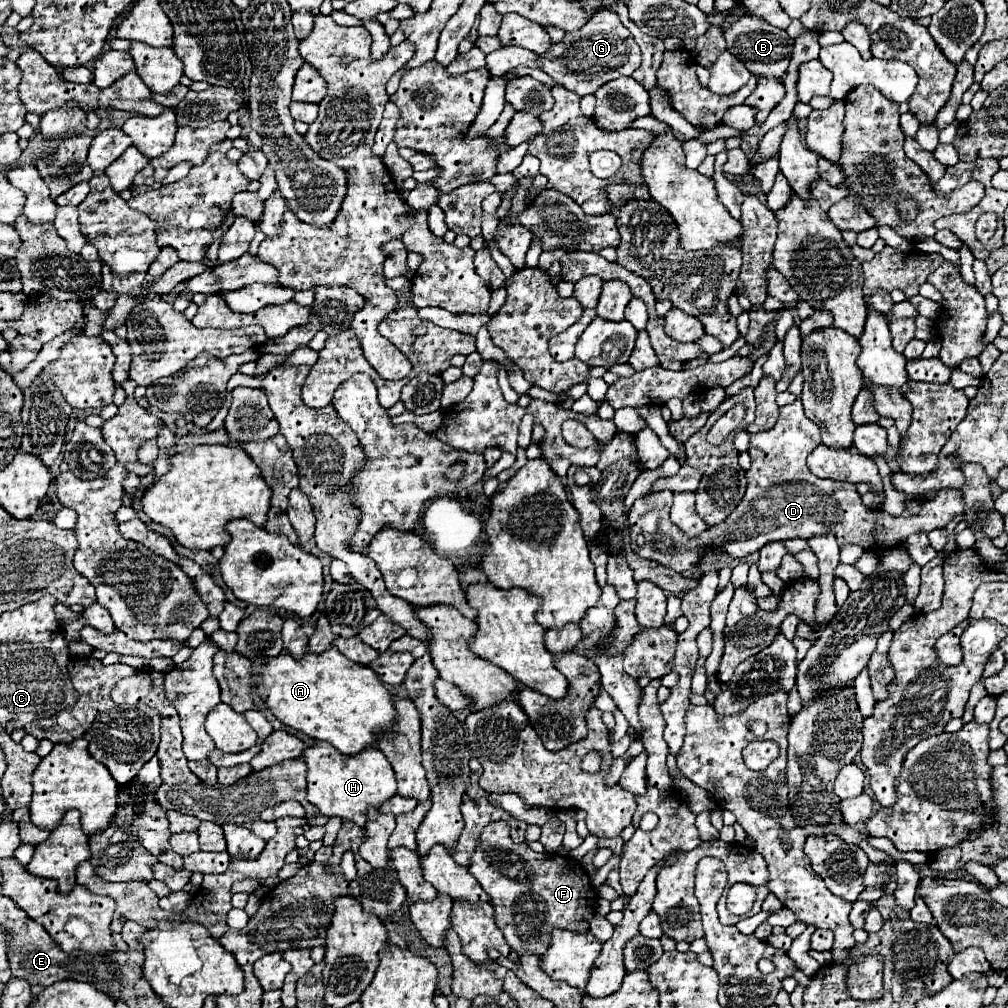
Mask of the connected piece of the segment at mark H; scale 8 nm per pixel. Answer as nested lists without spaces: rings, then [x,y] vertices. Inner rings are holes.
[[[314,742],[314,746],[304,750],[302,758],[308,764],[308,800],[328,818],[338,816],[364,828],[368,808],[380,808],[390,800],[390,796],[396,794],[392,766],[378,748],[368,748],[354,756],[344,756],[328,742]]]

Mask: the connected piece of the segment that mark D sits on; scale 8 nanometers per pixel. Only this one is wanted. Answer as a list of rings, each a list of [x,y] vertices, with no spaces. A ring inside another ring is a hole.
[[[800,398],[786,408],[782,408],[780,418],[774,428],[766,432],[758,432],[750,440],[750,456],[752,468],[746,472],[748,488],[742,502],[734,508],[734,512],[722,524],[710,528],[702,536],[690,540],[670,522],[670,506],[674,492],[662,490],[654,492],[650,498],[636,500],[630,508],[628,522],[630,522],[630,546],[632,550],[642,556],[650,558],[658,564],[670,566],[676,572],[686,572],[694,566],[694,560],[700,560],[704,548],[722,548],[734,558],[744,558],[756,550],[760,550],[768,542],[788,540],[788,538],[810,538],[810,536],[824,536],[834,534],[838,546],[844,548],[846,544],[858,544],[864,550],[890,550],[898,544],[904,544],[908,536],[918,532],[930,532],[936,528],[946,528],[950,520],[964,512],[964,498],[958,488],[942,488],[936,496],[922,500],[920,512],[912,514],[908,508],[900,516],[890,516],[884,510],[874,510],[864,506],[862,496],[858,494],[856,486],[850,482],[836,482],[836,480],[822,480],[814,476],[806,466],[806,456],[821,444],[821,430],[812,420],[806,418],[804,406]],[[644,516],[652,518],[652,530],[644,528]],[[644,534],[646,542],[642,546],[636,544],[636,536]]]

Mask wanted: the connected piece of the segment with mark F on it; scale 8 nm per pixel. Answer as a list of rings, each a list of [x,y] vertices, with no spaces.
[[[494,822],[488,824],[488,828],[482,832],[476,852],[470,860],[470,872],[472,876],[480,882],[480,886],[484,888],[484,892],[490,896],[492,906],[496,910],[496,926],[502,930],[508,946],[516,952],[516,954],[536,954],[536,956],[544,956],[544,952],[550,948],[550,940],[552,940],[552,930],[556,928],[564,928],[576,934],[584,934],[590,928],[590,920],[596,914],[596,892],[590,884],[590,878],[586,876],[584,866],[570,858],[570,856],[562,856],[562,854],[538,854],[534,850],[528,848],[528,844],[514,844],[510,840],[510,828],[506,822]]]

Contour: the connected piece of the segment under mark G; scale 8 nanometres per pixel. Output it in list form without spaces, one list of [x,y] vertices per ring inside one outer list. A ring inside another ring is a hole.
[[[614,10],[596,12],[582,30],[566,34],[562,40],[560,52],[548,52],[548,56],[540,56],[542,70],[550,74],[556,84],[576,92],[578,96],[594,94],[598,86],[618,78],[618,76],[632,76],[632,72],[640,66],[640,48],[630,34],[626,34],[624,24],[616,16]]]

